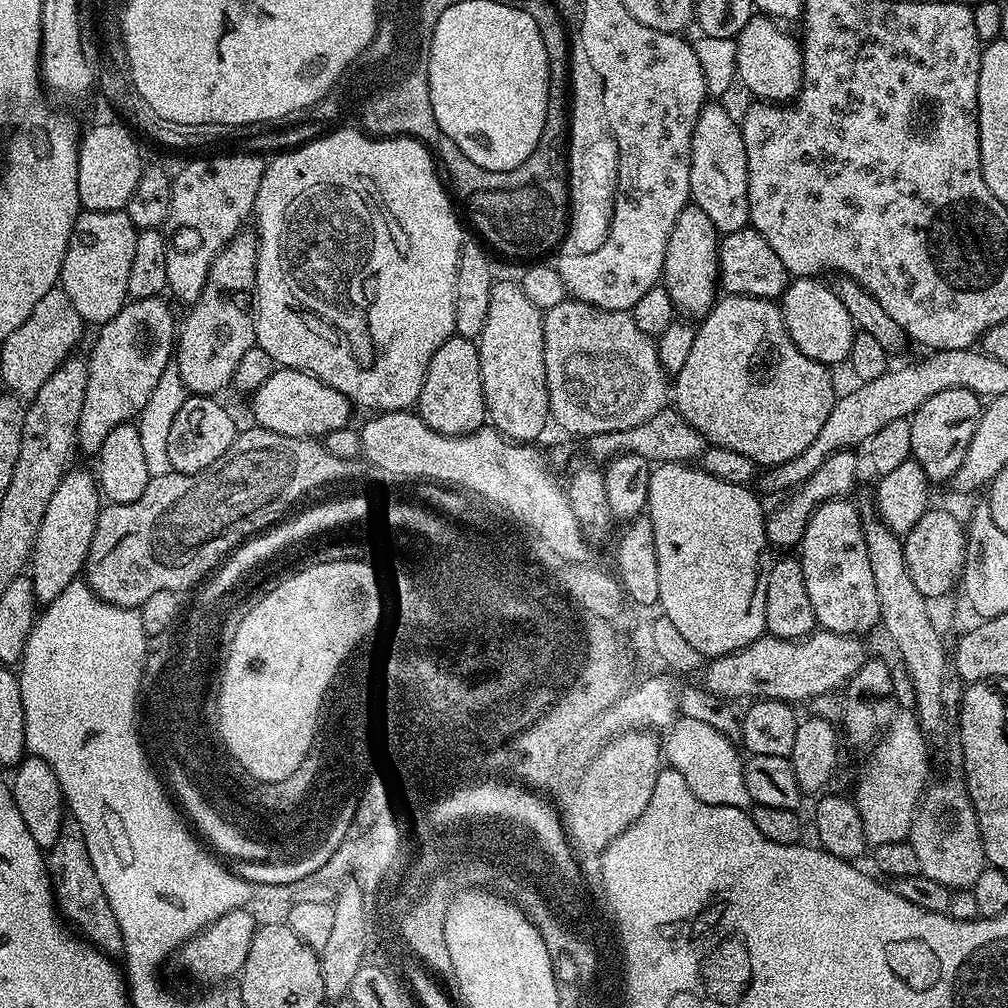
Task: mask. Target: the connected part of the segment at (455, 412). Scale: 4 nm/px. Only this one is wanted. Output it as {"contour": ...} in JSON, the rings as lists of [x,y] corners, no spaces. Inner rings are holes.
{"contour":[[[453,334],[449,340],[442,342],[442,346],[438,346],[422,382],[418,415],[426,427],[444,436],[465,436],[485,427],[480,349],[473,341]]]}

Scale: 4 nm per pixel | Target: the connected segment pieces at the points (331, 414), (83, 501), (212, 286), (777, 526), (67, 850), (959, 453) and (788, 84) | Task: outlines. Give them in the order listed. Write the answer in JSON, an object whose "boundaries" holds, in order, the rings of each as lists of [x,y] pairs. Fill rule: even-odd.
{"boundaries":[[[[277,367],[258,386],[258,390],[251,393],[252,416],[257,425],[266,430],[274,430],[274,434],[287,436],[307,436],[309,438],[322,438],[334,430],[349,427],[348,408],[350,401],[338,390],[326,386],[318,378],[308,372],[299,372],[293,368]]],[[[75,468],[65,472],[62,482],[58,482],[58,490],[50,494],[50,506],[46,506],[46,514],[42,514],[42,526],[38,526],[32,547],[30,577],[40,602],[56,598],[83,573],[96,519],[100,517],[102,493],[95,475],[89,469],[87,472],[84,468]]],[[[241,230],[228,241],[228,245],[216,255],[210,266],[210,274],[206,278],[206,286],[202,294],[191,305],[188,317],[182,320],[178,328],[178,345],[174,350],[174,362],[179,366],[180,377],[189,393],[197,396],[215,397],[225,387],[231,385],[234,370],[238,370],[238,362],[251,348],[257,347],[256,325],[253,317],[248,316],[232,301],[232,296],[239,292],[251,293],[256,287],[256,250],[258,237],[255,231]]],[[[843,450],[835,452],[830,458],[826,458],[826,462],[822,462],[822,466],[818,466],[818,470],[814,470],[814,474],[810,474],[810,478],[804,484],[801,484],[791,494],[785,495],[781,499],[785,500],[773,512],[771,509],[767,513],[764,525],[766,526],[769,545],[773,549],[795,549],[799,545],[800,539],[804,537],[804,531],[809,518],[812,517],[813,510],[822,502],[844,498],[849,495],[848,491],[856,484],[855,454],[855,451]]],[[[65,819],[58,842],[54,842],[54,846],[47,849],[46,863],[59,911],[69,921],[72,919],[81,928],[79,929],[81,933],[88,932],[86,940],[93,948],[99,948],[105,954],[123,953],[124,943],[118,926],[118,918],[114,918],[106,902],[106,894],[98,882],[98,874],[94,874],[94,866],[84,850],[82,826],[78,826],[76,820]]],[[[951,388],[942,390],[942,394],[934,394],[934,398],[927,400],[910,417],[911,459],[922,466],[929,482],[951,481],[958,466],[962,466],[962,458],[966,458],[966,450],[970,446],[970,438],[974,438],[981,411],[982,400],[975,392],[966,388]]],[[[753,14],[736,42],[736,75],[739,83],[744,83],[750,91],[756,95],[755,99],[760,102],[788,102],[800,92],[800,83],[804,73],[804,54],[801,45],[788,32],[783,32],[781,25],[773,20],[771,16]]]]}

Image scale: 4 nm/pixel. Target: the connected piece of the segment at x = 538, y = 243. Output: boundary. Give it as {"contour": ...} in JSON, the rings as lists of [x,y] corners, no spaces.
{"contour":[[[538,176],[526,180],[526,184],[522,182],[516,186],[476,186],[468,190],[460,184],[450,184],[450,188],[458,204],[460,199],[459,207],[468,211],[467,223],[472,223],[498,251],[505,252],[508,256],[540,258],[543,257],[540,256],[543,252],[548,252],[551,248],[559,249],[570,228],[570,196],[560,196],[560,200],[556,200],[556,196],[552,196],[552,192],[544,188],[544,184],[548,184],[548,180],[540,180]]]}

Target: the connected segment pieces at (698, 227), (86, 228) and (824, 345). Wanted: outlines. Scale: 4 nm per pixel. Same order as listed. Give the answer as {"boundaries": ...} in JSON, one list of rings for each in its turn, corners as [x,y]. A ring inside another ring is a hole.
{"boundaries":[[[[695,206],[684,208],[682,214],[678,214],[678,222],[674,222],[674,230],[664,251],[662,277],[662,287],[670,294],[677,313],[688,318],[707,316],[718,299],[719,258],[718,233],[710,218]]],[[[127,211],[86,212],[76,217],[66,254],[62,258],[59,287],[74,302],[80,319],[99,326],[110,322],[124,309],[129,299],[130,262],[134,262],[134,246],[138,229],[130,222]]],[[[816,278],[793,279],[784,295],[779,297],[780,313],[794,346],[798,346],[806,358],[814,358],[814,362],[829,366],[843,365],[858,329],[850,314],[846,314],[846,306],[842,306],[838,294],[834,294],[827,283],[820,282]]]]}

